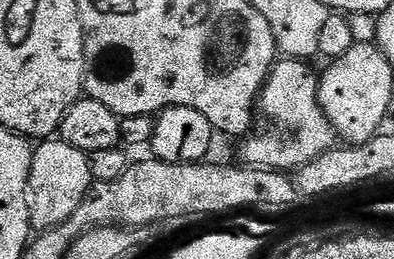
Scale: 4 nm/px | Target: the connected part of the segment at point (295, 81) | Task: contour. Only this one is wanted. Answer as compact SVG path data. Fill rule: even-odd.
M288 58L278 59L273 65L259 97L260 119L262 116L273 129L262 136L250 135L244 141L246 165L293 174L334 147L335 133L319 102L319 76L309 67L304 60Z

